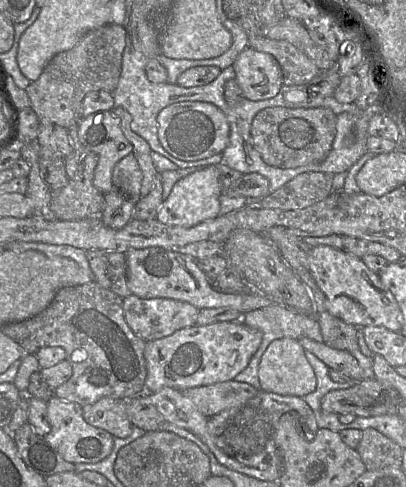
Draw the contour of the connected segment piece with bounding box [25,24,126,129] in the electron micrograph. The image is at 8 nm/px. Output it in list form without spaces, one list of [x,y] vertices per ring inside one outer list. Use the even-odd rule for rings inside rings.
[[[107,24],[88,32],[72,49],[60,52],[46,65],[40,77],[25,89],[30,108],[40,120],[48,120],[69,129],[82,117],[82,101],[91,91],[113,92],[122,70],[126,30],[122,25]]]

